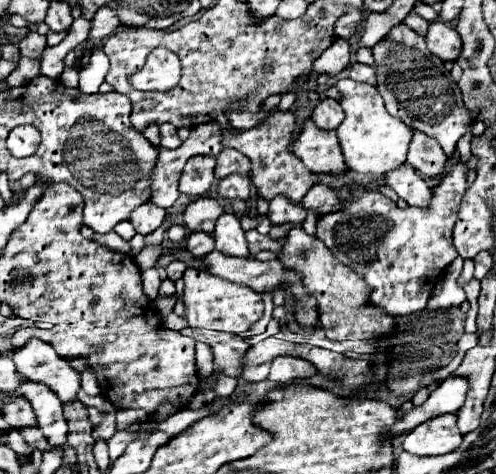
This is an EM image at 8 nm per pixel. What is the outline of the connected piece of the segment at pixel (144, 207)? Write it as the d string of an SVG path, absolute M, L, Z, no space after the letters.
M147 202L147 204L141 204L135 212L131 212L129 222L135 226L139 234L149 234L161 226L163 218L165 218L165 208Z

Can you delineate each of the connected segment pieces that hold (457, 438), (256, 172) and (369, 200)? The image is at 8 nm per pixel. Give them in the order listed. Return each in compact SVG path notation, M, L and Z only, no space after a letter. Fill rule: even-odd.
M457 414L435 416L405 434L403 448L417 456L449 454L463 442L457 428Z
M275 112L265 122L257 124L251 130L245 130L239 136L233 136L229 129L223 130L223 146L237 148L245 152L253 162L253 184L257 186L257 194L265 200L271 200L271 196L287 194L293 202L301 202L305 192L317 182L315 174L311 174L305 164L291 152L291 132L295 126L295 116L291 112Z
M471 156L467 162L455 160L451 168L439 178L439 184L433 186L433 196L427 208L399 208L395 202L385 198L383 194L375 190L367 190L361 186L343 186L337 188L335 194L339 196L339 210L323 214L317 218L317 232L315 236L325 242L325 246L353 272L357 272L367 286L371 286L369 302L375 308L385 310L391 316L405 316L413 312L421 312L427 306L427 300L431 296L433 282L437 276L455 260L457 252L455 246L451 244L451 232L457 220L457 210L459 210L459 200L463 192L467 190L467 172L477 168L477 158Z

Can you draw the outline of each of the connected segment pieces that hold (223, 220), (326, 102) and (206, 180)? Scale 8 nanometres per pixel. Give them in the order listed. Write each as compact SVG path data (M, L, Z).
M225 212L217 218L213 238L215 238L215 248L223 254L229 254L229 256L247 256L249 254L245 232L235 214Z
M323 98L313 108L313 122L323 130L335 130L343 120L343 110L339 108L339 102L333 98Z
M193 156L187 160L185 170L181 172L179 192L189 196L203 196L215 182L215 160L205 156Z

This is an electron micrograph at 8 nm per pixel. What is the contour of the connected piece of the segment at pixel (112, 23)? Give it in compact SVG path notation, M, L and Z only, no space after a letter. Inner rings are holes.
M101 6L95 12L93 26L91 26L91 34L89 34L89 46L85 46L85 48L89 50L93 46L101 46L101 42L119 28L119 24L121 22L119 22L117 12L113 8L109 8L109 6Z

